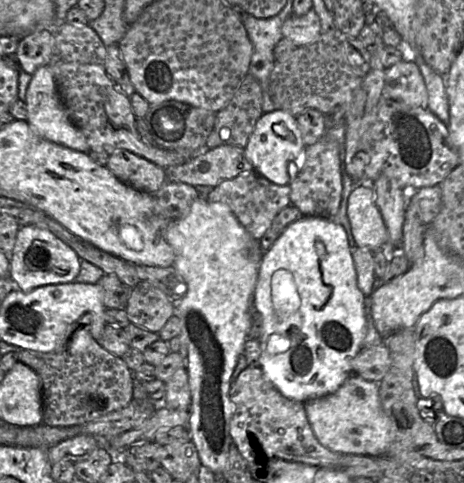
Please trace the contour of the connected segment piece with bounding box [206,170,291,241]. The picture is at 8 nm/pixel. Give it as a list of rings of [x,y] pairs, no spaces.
[[[251,170],[235,178],[223,181],[211,190],[206,199],[209,202],[219,202],[228,205],[237,220],[252,238],[260,241],[270,227],[275,216],[283,208],[291,204],[290,195],[290,184],[274,184],[264,176]]]

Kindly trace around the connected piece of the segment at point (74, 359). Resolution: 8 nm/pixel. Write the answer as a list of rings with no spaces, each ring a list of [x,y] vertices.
[[[76,329],[60,352],[20,349],[18,360],[39,376],[43,424],[69,427],[90,422],[126,407],[133,399],[134,377],[120,357],[101,346],[86,329]]]

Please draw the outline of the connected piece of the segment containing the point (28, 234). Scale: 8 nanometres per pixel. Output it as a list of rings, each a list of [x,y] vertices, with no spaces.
[[[33,225],[21,226],[9,256],[9,276],[19,290],[27,292],[44,285],[74,282],[80,271],[77,253],[52,232]]]

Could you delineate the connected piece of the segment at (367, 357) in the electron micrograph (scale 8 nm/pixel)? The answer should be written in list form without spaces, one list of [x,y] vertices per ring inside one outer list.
[[[385,343],[362,347],[352,361],[352,371],[366,380],[379,383],[390,369],[389,350]]]

